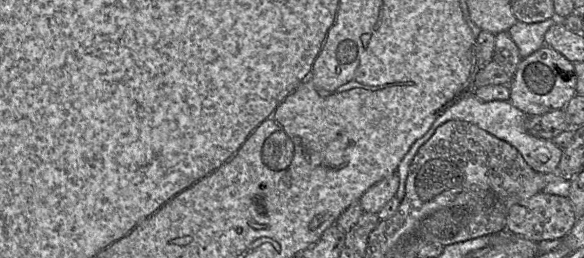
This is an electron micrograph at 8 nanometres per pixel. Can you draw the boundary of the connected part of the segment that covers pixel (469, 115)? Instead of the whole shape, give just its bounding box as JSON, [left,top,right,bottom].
[395,93,563,201]

